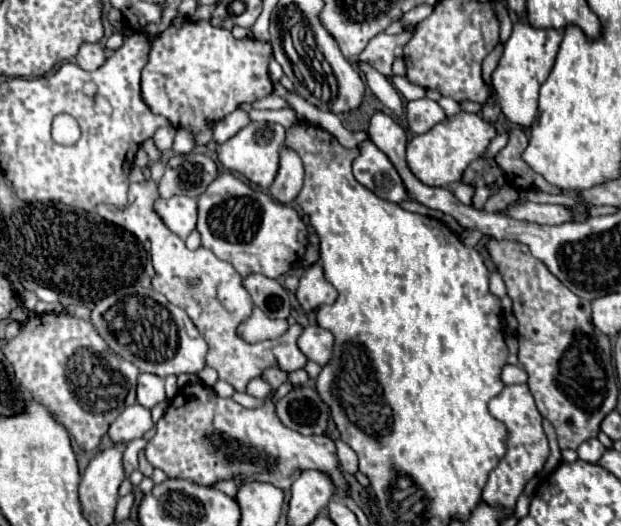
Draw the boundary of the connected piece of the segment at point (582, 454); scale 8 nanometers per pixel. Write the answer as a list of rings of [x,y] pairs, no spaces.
[[[597,438],[587,440],[585,444],[581,444],[581,446],[577,448],[579,458],[581,458],[581,460],[585,460],[585,462],[591,462],[591,464],[595,464],[595,462],[601,458],[601,454],[603,454],[603,452],[605,452],[605,446],[603,446]]]

